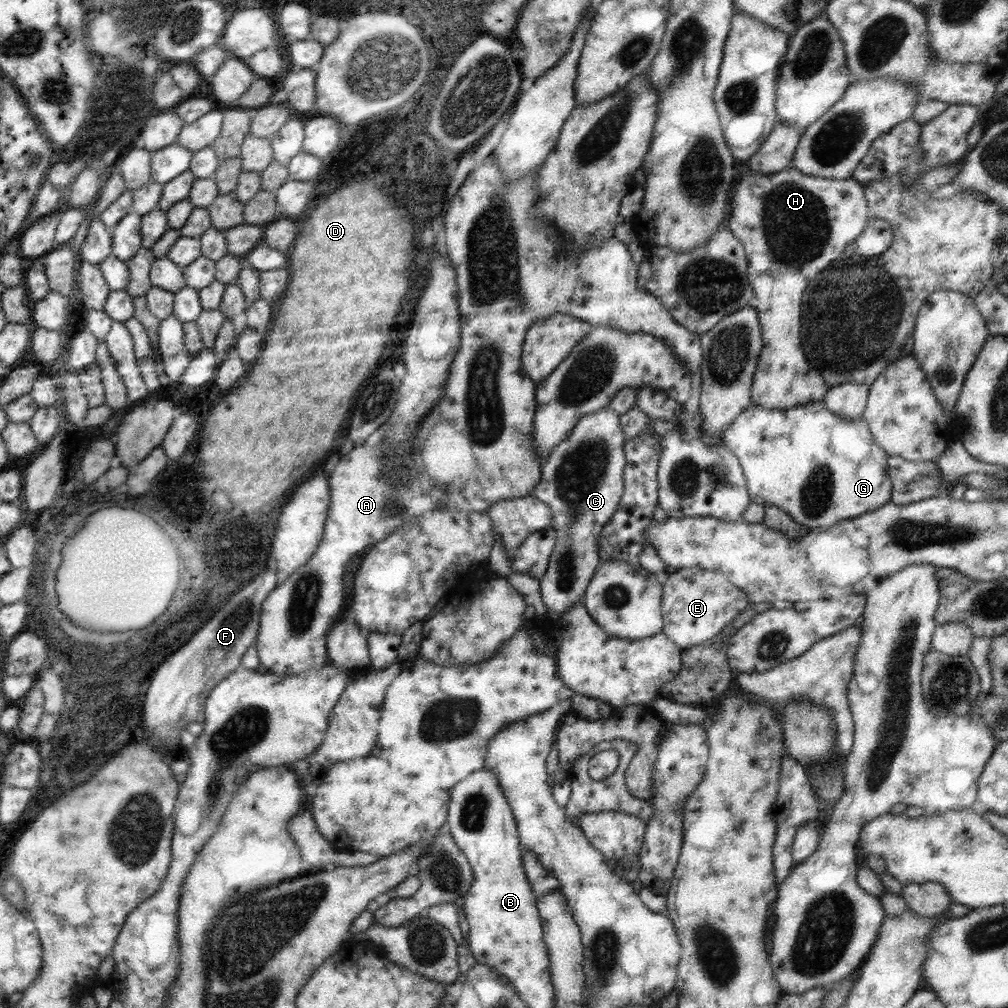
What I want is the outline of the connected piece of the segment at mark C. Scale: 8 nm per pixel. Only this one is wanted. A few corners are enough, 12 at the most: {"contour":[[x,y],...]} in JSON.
{"contour":[[619,414],[584,415],[531,496],[553,514],[539,580],[554,634],[600,566],[624,492]]}

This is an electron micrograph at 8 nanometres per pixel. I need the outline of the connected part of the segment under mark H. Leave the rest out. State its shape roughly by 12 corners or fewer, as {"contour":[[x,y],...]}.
{"contour":[[790,166],[735,183],[763,347],[752,403],[830,388],[801,344],[802,296],[872,214],[864,185]]}

